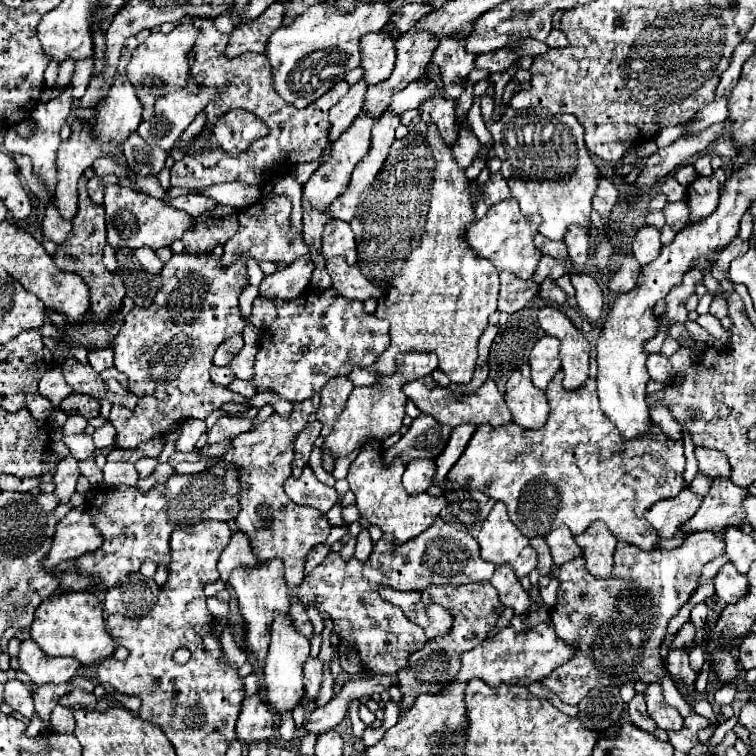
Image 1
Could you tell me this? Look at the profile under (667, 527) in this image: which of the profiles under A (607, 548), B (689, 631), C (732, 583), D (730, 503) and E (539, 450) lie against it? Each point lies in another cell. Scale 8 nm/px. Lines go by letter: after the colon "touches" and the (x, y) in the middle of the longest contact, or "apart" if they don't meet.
A: apart
B: apart
C: apart
D: touches (694, 513)
E: touches (651, 506)

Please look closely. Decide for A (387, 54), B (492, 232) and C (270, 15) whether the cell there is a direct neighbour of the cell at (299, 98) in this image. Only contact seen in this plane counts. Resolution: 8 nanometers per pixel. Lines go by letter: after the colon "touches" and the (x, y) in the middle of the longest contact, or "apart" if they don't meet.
A: touches (359, 44)
B: apart
C: touches (269, 36)

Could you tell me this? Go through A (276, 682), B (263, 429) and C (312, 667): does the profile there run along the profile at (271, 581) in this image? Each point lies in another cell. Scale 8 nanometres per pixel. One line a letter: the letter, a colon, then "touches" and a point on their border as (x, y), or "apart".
A: touches (270, 635)
B: touches (283, 569)
C: apart

